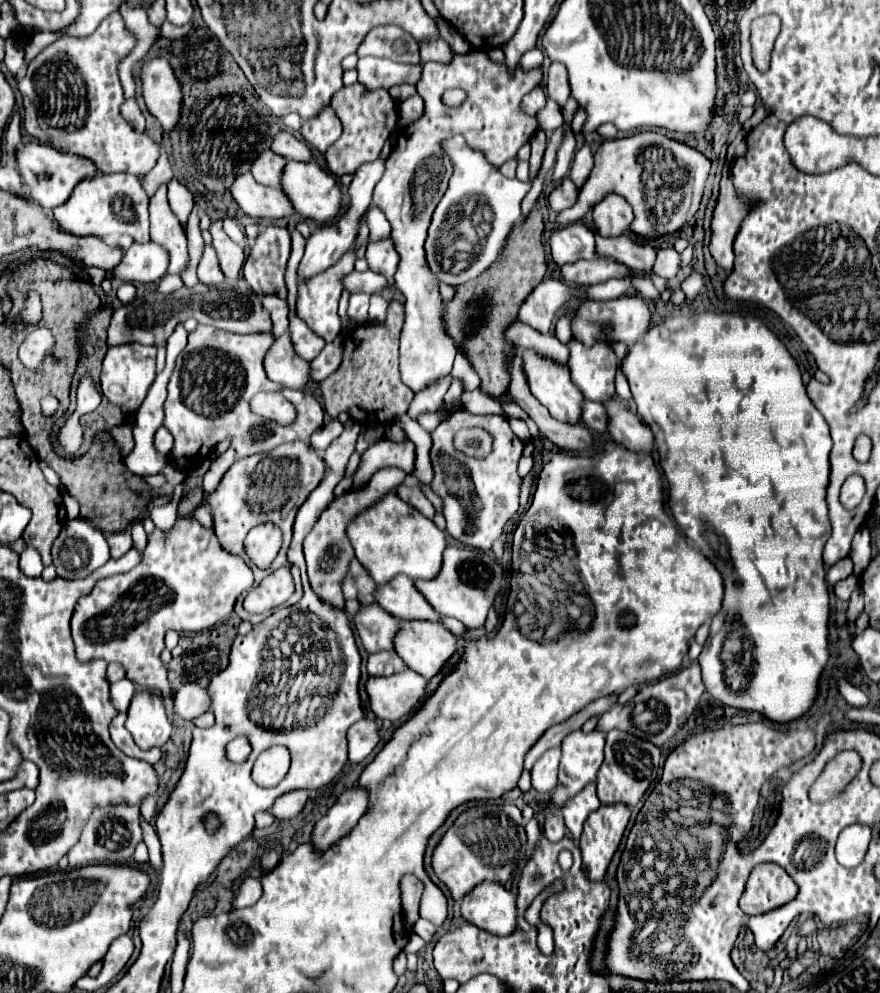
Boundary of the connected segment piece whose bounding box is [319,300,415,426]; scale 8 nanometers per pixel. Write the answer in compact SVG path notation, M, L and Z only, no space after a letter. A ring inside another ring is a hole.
M393 300L389 302L385 322L359 324L345 337L341 366L319 384L323 408L331 418L347 412L361 426L389 426L407 412L415 394L401 381L397 358L404 320L404 305ZM399 384L403 384L403 388L399 388ZM363 412L373 416L361 416Z

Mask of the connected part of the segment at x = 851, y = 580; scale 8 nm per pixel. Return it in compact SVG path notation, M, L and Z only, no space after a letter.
M851 574L849 578L837 582L837 584L833 586L833 592L835 592L835 596L837 596L839 600L849 600L849 596L851 596L851 592L857 588L857 584L859 584L859 578L857 578L855 574Z

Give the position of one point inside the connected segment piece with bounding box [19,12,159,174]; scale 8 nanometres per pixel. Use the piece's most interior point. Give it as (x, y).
(71, 93)

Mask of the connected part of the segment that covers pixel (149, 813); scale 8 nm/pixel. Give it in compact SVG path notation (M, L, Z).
M149 794L149 796L143 798L143 802L141 802L141 814L147 816L147 820L153 824L153 818L157 814L157 798L153 794Z

